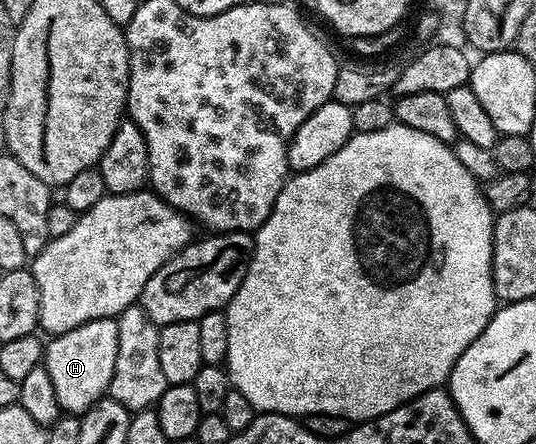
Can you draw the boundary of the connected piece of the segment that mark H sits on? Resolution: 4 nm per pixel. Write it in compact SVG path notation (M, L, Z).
M112 318L91 320L79 328L48 339L43 365L51 375L57 403L69 416L80 416L100 398L106 397L111 376L115 372L115 352L119 348L119 332Z

